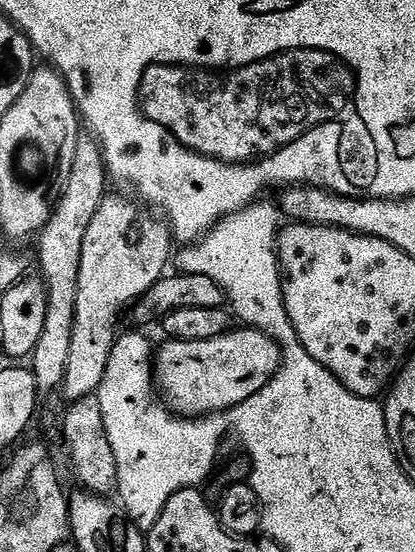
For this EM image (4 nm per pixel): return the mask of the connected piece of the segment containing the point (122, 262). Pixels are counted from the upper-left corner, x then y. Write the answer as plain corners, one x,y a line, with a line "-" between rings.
105,198
91,225
87,225
87,237
83,237
71,353
67,356
67,373
62,377
59,388
60,394
65,394
69,401
96,396
103,373
107,373
113,343
119,336
117,318
121,310
136,303
159,282
166,274
165,266
171,263
171,232
168,226
160,218
152,219
144,206
133,203
125,199

